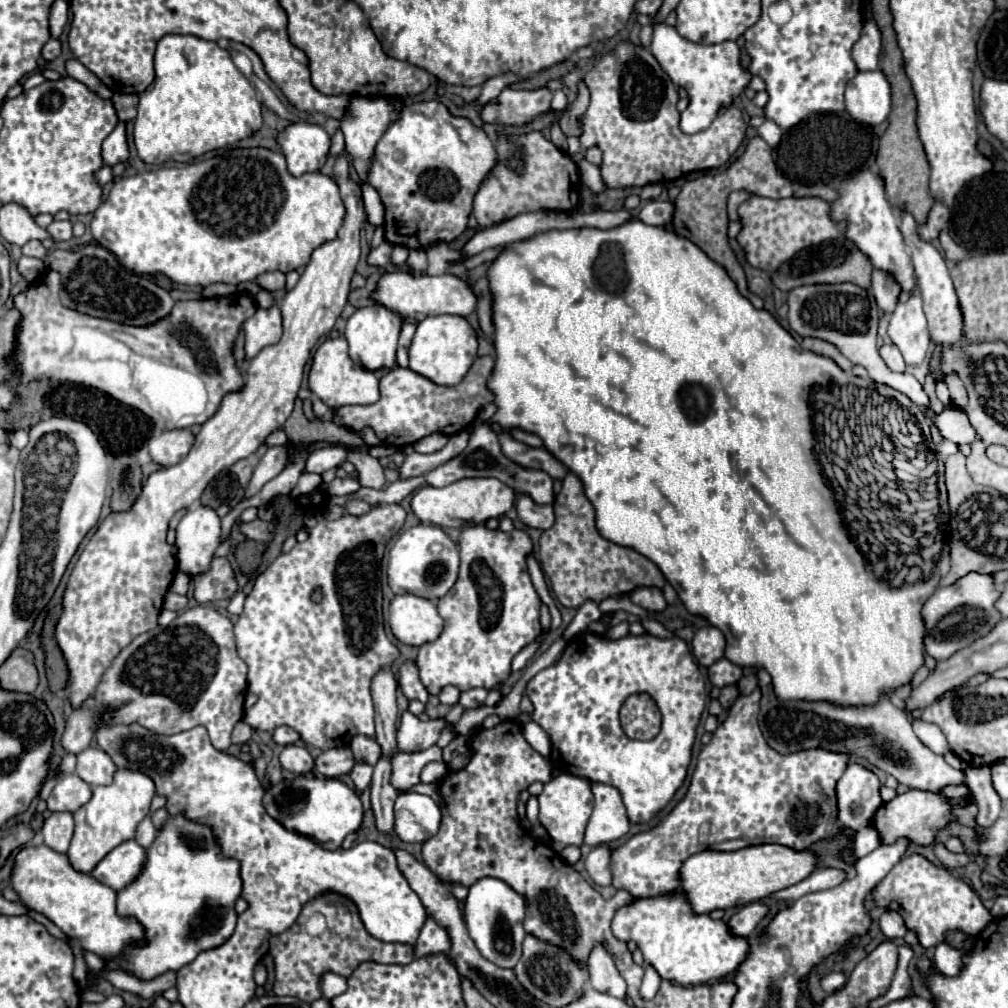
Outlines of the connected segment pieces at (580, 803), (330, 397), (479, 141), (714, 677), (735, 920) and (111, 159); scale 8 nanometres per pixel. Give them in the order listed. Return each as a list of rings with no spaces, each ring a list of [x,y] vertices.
[[[559,773],[553,777],[543,793],[539,795],[539,821],[547,829],[547,833],[553,839],[555,851],[561,853],[563,847],[567,845],[583,845],[583,833],[585,825],[591,817],[593,811],[593,793],[591,793],[591,783],[583,777],[575,777],[571,773]]]
[[[343,337],[327,339],[315,351],[309,371],[309,389],[331,409],[339,409],[343,405],[369,405],[379,399],[379,379],[373,371],[363,369],[351,361],[347,355],[347,341]]]
[[[417,101],[403,105],[399,117],[377,141],[367,169],[367,183],[375,187],[385,205],[385,239],[393,245],[405,245],[409,249],[427,249],[437,241],[449,243],[459,237],[467,229],[473,197],[495,163],[497,153],[491,139],[467,117],[451,115],[439,101]]]
[[[725,657],[709,667],[709,681],[719,689],[725,685],[737,685],[739,679],[741,679],[741,667]]]
[[[749,903],[745,907],[739,909],[739,913],[735,913],[731,919],[729,919],[729,927],[735,935],[741,935],[741,937],[749,937],[751,931],[755,929],[755,925],[769,915],[769,907],[765,903]]]
[[[117,123],[117,127],[103,141],[103,161],[105,165],[125,163],[129,159],[127,139],[125,139],[125,123]]]

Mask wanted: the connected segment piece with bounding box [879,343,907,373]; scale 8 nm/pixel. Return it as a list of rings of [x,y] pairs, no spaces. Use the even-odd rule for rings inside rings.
[[[883,345],[881,349],[881,357],[883,357],[883,361],[887,363],[887,367],[891,369],[891,371],[895,371],[895,373],[903,373],[905,371],[905,361],[903,361],[903,357],[901,357],[901,353],[899,353],[899,349],[895,347],[895,345]]]

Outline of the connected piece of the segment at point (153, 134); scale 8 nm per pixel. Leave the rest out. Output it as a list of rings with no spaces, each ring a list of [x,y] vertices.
[[[165,35],[157,43],[155,81],[141,93],[133,131],[137,153],[145,163],[159,165],[173,159],[187,163],[193,157],[251,137],[259,131],[261,123],[261,101],[257,99],[257,91],[233,65],[227,49],[195,35]]]

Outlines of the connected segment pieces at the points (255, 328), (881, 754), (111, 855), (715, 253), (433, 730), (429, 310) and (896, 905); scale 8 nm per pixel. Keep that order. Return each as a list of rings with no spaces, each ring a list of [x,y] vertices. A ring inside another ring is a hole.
[[[273,303],[269,309],[257,309],[253,317],[243,323],[245,329],[245,353],[247,359],[253,359],[265,345],[279,341],[283,333],[281,309]]]
[[[763,667],[757,669],[757,677],[763,691],[759,725],[767,743],[775,751],[783,755],[813,747],[845,751],[851,755],[851,763],[881,767],[901,785],[931,793],[941,793],[941,789],[947,785],[965,785],[965,773],[953,769],[941,755],[935,755],[931,749],[927,749],[915,737],[909,715],[903,709],[895,707],[885,693],[875,705],[859,707],[839,707],[827,701],[779,701],[773,693],[771,677]]]
[[[129,839],[111,849],[103,857],[103,861],[95,865],[91,875],[97,881],[119,891],[123,889],[123,885],[129,885],[139,875],[139,869],[143,869],[143,861],[145,861],[145,849],[137,845],[133,839]]]
[[[753,137],[745,149],[745,153],[741,157],[737,157],[725,171],[719,173],[709,173],[709,175],[701,175],[693,181],[687,181],[681,189],[681,193],[675,199],[675,213],[673,213],[673,231],[681,237],[687,237],[699,245],[713,261],[717,261],[719,265],[723,265],[729,273],[729,277],[737,283],[739,293],[743,297],[747,297],[757,309],[763,307],[761,297],[757,297],[755,293],[749,291],[747,287],[747,277],[745,271],[741,267],[741,263],[737,261],[733,249],[729,247],[729,237],[727,237],[727,229],[729,225],[719,225],[719,219],[727,219],[727,197],[733,191],[751,191],[755,195],[761,197],[771,197],[771,199],[783,199],[783,197],[791,197],[793,195],[793,185],[789,179],[785,179],[779,171],[773,171],[775,163],[771,157],[771,147],[761,139],[761,137]]]
[[[403,711],[401,723],[397,729],[397,745],[401,751],[423,751],[437,743],[441,729],[445,727],[445,719],[421,721],[409,711]]]
[[[391,269],[379,277],[377,287],[369,293],[369,297],[375,303],[385,305],[395,315],[399,315],[403,319],[415,319],[415,321],[423,321],[429,315],[445,315],[445,313],[467,317],[477,307],[477,297],[469,289],[469,285],[449,273],[433,277],[427,273],[413,275],[405,269]]]
[[[919,853],[901,859],[887,873],[887,877],[877,883],[877,887],[873,889],[873,901],[877,907],[897,911],[903,917],[907,929],[919,935],[919,943],[925,949],[941,943],[945,931],[949,929],[961,929],[975,937],[993,919],[991,913],[983,907],[977,893],[963,879],[953,877],[943,867],[935,867]]]

